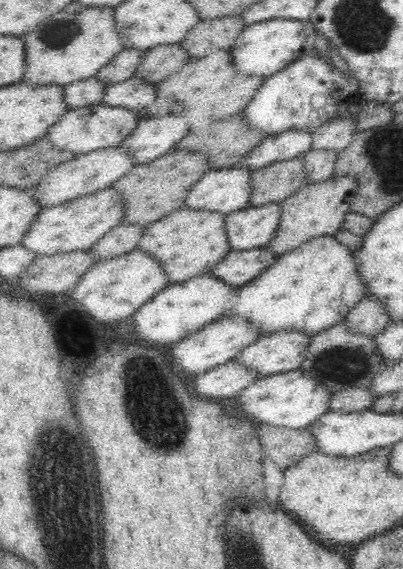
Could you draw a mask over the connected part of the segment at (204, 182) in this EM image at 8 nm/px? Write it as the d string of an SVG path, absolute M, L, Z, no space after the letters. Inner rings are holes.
M237 166L208 170L188 190L182 208L224 215L244 209L251 194L249 180L250 174Z

